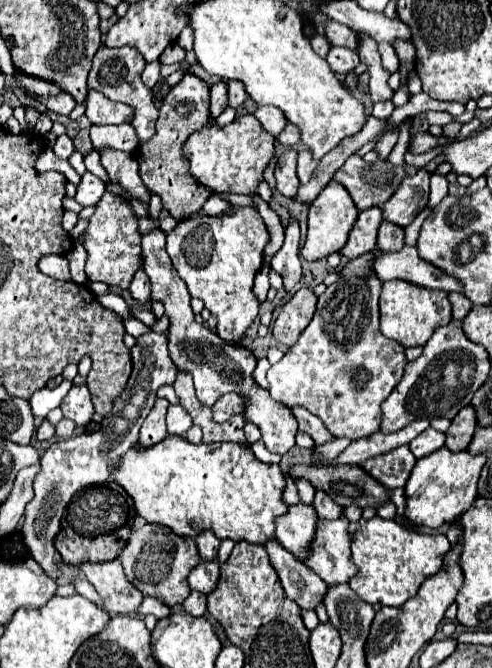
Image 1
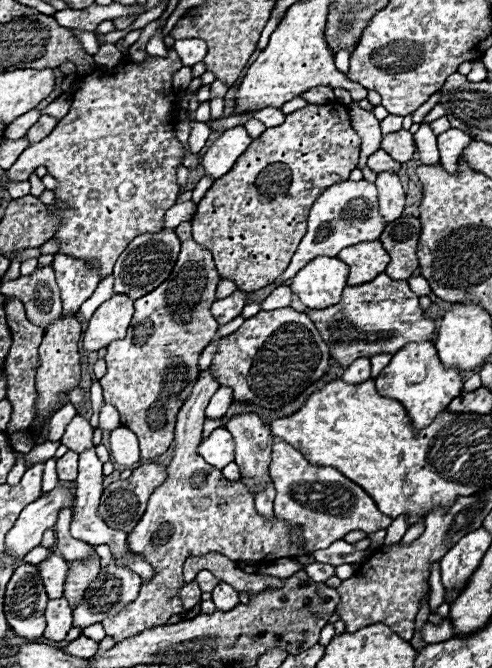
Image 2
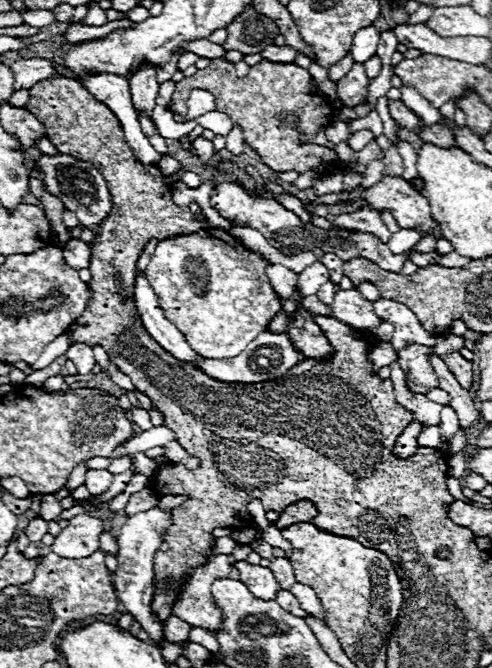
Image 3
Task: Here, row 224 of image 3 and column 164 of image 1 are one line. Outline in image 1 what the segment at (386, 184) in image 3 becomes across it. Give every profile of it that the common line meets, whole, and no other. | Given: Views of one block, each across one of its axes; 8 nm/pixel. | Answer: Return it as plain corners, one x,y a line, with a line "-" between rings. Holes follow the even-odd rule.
158,398
152,412
146,416
146,420
140,428
140,440
138,440
140,448
150,448
150,446
154,446
166,438
166,434
168,434
168,430
166,430
166,408
168,408
168,402
164,398

